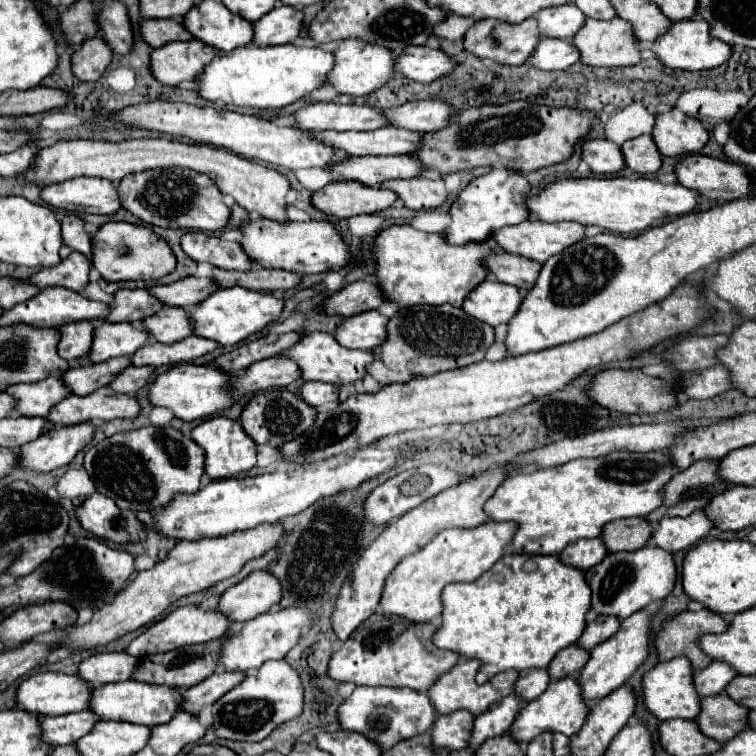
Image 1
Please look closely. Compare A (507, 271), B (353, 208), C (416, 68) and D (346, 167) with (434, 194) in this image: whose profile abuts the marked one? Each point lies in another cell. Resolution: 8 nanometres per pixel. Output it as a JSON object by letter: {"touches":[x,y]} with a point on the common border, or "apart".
{"A":"apart","B":{"touches":[390,190]},"C":"apart","D":{"touches":[401,178]}}

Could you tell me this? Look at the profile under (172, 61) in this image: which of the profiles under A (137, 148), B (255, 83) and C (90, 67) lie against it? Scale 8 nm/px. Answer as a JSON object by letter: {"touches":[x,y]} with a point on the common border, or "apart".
{"A":"apart","B":{"touches":[204,66]},"C":"apart"}

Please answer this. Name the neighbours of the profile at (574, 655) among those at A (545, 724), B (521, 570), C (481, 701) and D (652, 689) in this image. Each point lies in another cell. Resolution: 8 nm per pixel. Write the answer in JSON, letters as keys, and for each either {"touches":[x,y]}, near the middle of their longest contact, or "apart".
{"A":{"touches":[562,678]},"B":{"touches":[558,653]},"C":"apart","D":"apart"}

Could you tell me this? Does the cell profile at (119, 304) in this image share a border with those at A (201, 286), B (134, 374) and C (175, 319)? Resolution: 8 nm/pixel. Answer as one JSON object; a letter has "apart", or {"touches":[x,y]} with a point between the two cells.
{"A":{"touches":[156,296]},"B":"apart","C":{"touches":[152,314]}}

